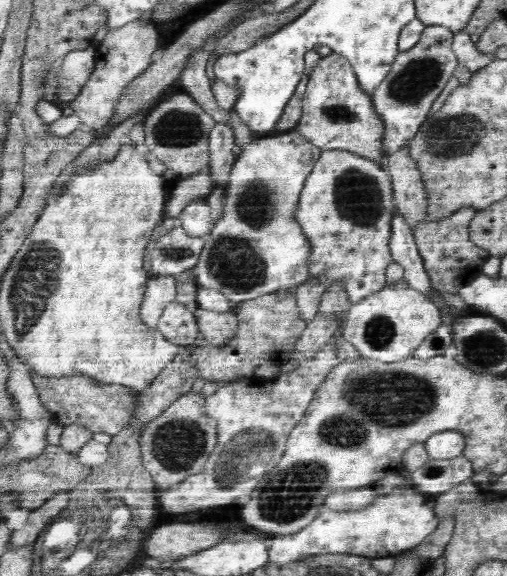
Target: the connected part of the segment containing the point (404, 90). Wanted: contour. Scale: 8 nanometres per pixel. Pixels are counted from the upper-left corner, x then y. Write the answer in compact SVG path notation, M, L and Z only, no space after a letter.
M425 26L419 41L411 49L400 51L395 56L387 77L371 94L373 108L384 125L382 153L387 157L397 153L401 147L408 147L419 127L431 115L433 102L445 93L445 85L459 65L452 48L453 38L454 33L446 26Z

